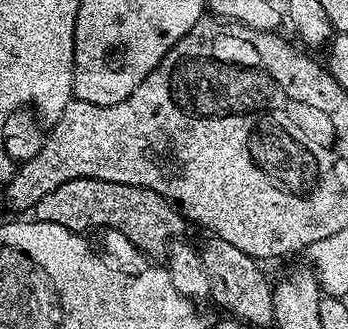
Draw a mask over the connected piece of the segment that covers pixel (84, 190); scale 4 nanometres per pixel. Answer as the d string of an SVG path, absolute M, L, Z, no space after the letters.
M76 179L59 185L59 189L51 189L47 197L37 202L35 214L42 223L63 225L63 229L72 231L89 233L92 227L118 231L150 257L157 257L160 251L162 254L174 242L176 235L173 234L183 224L181 212L159 193L135 185L119 185L115 181L98 179Z

